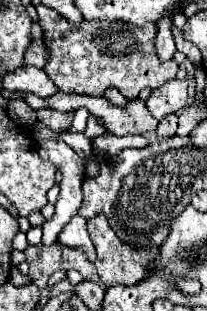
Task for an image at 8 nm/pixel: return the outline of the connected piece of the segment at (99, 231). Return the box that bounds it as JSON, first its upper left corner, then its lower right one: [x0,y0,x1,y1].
[87,214,159,286]

